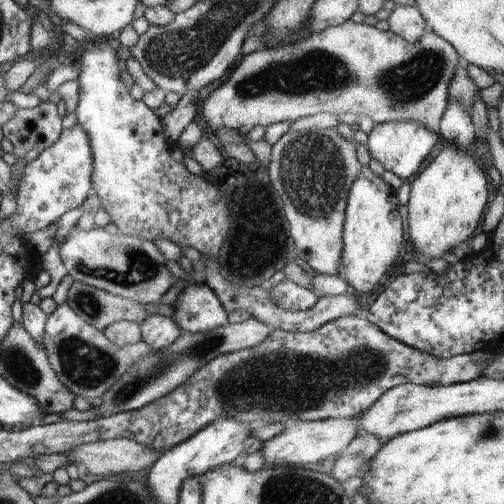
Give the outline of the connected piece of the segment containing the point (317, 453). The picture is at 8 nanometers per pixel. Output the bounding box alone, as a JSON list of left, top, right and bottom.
[258,415,358,464]

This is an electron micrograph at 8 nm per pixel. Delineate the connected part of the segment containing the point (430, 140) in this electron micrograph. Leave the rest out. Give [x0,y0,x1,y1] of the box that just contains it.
[365,122,439,179]

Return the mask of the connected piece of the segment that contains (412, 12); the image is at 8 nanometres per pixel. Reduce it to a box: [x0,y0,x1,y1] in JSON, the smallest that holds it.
[388,5,430,44]

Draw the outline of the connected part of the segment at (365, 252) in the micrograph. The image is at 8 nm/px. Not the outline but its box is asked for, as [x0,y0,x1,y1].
[338,165,404,297]

